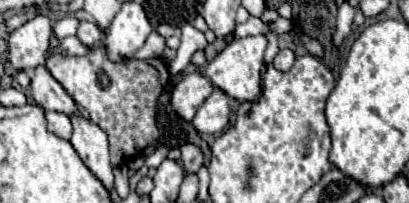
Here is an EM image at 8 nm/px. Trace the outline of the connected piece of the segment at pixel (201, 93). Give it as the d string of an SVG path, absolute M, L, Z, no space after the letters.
M200 72L184 74L184 78L172 90L170 104L178 116L190 122L196 116L198 108L202 106L202 100L206 100L212 94L212 90L214 88L204 74Z

